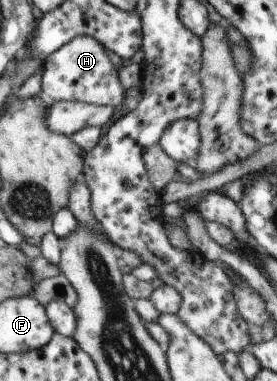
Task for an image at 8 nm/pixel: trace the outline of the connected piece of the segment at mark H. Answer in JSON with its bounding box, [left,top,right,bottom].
[41,35,126,107]

